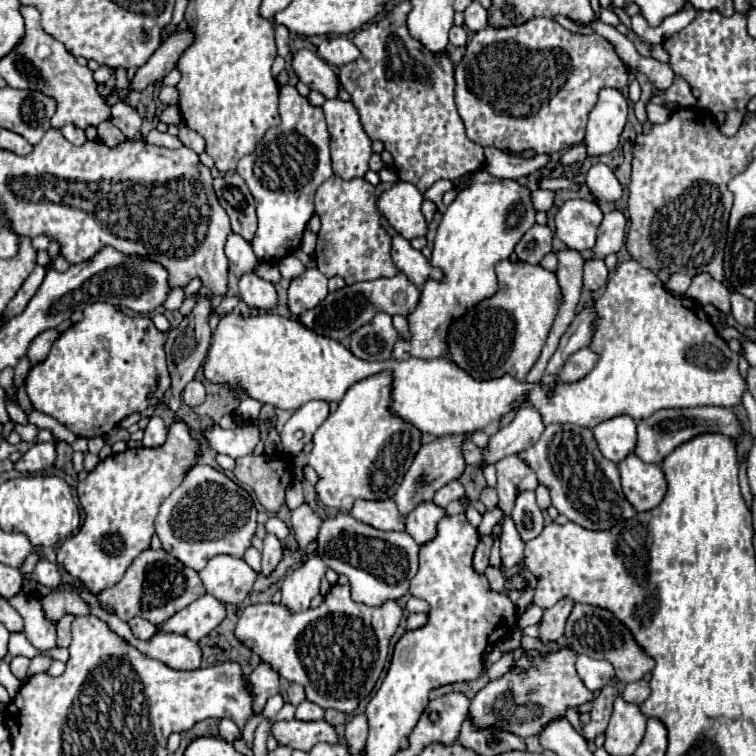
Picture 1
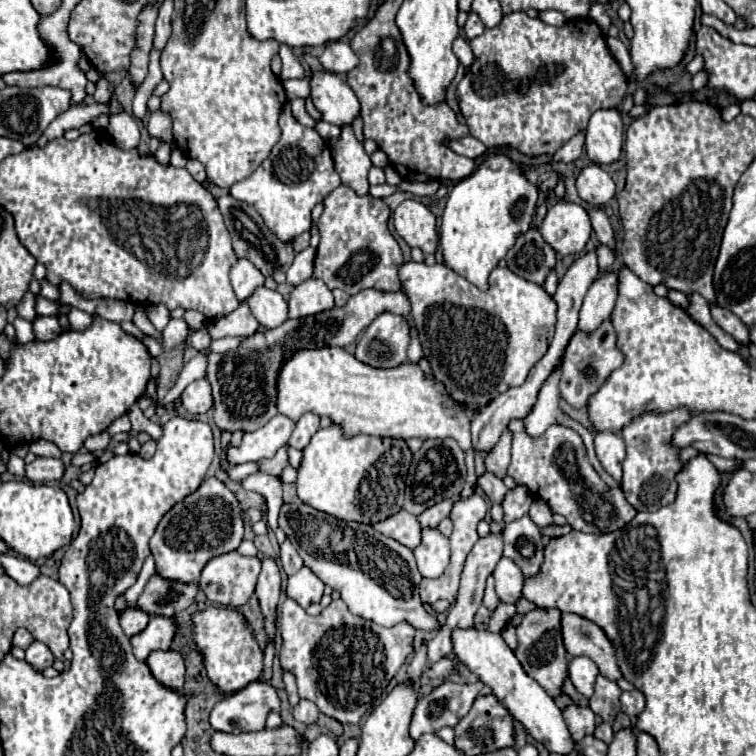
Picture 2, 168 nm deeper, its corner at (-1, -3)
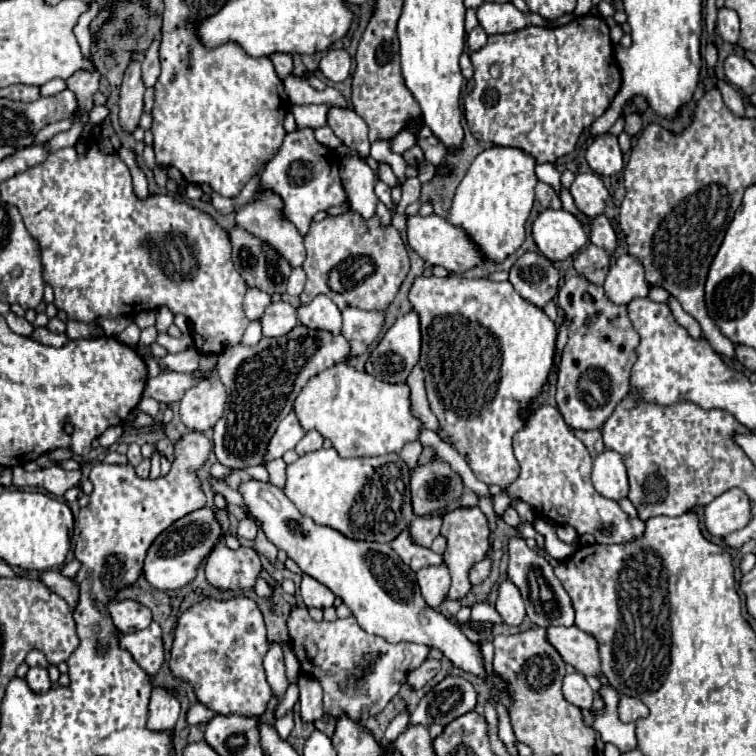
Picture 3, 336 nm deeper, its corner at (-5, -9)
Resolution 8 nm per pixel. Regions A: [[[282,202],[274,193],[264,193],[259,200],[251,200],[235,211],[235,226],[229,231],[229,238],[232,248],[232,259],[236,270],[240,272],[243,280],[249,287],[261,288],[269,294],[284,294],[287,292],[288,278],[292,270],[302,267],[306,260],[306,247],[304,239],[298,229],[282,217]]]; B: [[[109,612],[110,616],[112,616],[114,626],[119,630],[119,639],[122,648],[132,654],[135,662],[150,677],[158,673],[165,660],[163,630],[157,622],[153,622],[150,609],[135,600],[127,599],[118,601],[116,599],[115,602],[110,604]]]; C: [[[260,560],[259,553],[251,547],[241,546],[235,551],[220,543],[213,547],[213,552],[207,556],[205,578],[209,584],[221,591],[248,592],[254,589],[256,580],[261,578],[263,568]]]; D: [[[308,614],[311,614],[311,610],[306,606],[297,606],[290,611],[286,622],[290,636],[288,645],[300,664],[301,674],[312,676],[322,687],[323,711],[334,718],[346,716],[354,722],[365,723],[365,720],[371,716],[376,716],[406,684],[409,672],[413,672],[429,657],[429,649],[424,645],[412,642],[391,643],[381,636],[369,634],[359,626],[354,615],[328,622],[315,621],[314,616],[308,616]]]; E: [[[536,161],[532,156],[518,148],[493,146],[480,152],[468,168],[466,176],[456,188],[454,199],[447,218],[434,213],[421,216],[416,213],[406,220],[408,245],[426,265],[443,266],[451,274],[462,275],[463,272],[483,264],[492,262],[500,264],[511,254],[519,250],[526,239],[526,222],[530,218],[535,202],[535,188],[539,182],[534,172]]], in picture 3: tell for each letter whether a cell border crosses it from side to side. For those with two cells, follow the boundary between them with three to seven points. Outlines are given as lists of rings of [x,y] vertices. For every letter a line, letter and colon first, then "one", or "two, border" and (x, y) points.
A: two, border (236, 224), (241, 225), (267, 241), (281, 254), (292, 269)
B: two, border (152, 620), (143, 629), (119, 633)
C: one
D: one
E: two, border (447, 218), (465, 233), (477, 248), (484, 261)

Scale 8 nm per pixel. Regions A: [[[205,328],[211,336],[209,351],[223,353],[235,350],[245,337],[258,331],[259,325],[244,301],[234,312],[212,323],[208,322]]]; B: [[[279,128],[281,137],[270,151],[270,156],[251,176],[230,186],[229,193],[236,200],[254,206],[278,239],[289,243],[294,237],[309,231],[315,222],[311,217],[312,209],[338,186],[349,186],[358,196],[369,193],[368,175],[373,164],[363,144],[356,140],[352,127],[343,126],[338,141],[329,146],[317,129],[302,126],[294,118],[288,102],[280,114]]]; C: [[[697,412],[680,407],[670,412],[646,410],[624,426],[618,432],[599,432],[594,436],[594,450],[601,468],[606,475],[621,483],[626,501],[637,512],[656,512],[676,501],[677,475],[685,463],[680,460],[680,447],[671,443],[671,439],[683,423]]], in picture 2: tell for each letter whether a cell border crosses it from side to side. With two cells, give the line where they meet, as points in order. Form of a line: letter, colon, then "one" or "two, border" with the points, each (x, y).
A: two, border (244, 338), (225, 336), (211, 339)
B: two, border (330, 146), (334, 169), (342, 183)
C: two, border (617, 433), (621, 435), (621, 439), (625, 444), (625, 456), (621, 461), (621, 482)

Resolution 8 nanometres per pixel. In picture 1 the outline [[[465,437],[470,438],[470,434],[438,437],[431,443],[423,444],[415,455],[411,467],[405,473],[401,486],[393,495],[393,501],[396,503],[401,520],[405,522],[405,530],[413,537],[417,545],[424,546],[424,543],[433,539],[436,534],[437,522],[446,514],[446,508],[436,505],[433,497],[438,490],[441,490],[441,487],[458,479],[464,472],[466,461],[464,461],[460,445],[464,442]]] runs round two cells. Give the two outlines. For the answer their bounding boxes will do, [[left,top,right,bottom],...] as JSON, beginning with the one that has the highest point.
[[393,434,470,520],[404,500,446,546]]

